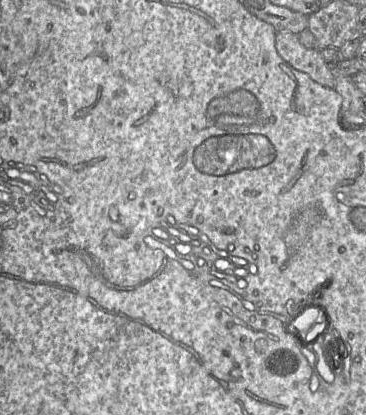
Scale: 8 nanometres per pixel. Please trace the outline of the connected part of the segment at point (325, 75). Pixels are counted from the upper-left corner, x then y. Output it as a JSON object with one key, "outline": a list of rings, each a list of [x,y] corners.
{"outline":[[[276,32],[275,46],[278,54],[293,68],[309,75],[320,85],[335,89],[336,71],[325,63],[321,50],[306,48],[296,34]]]}

